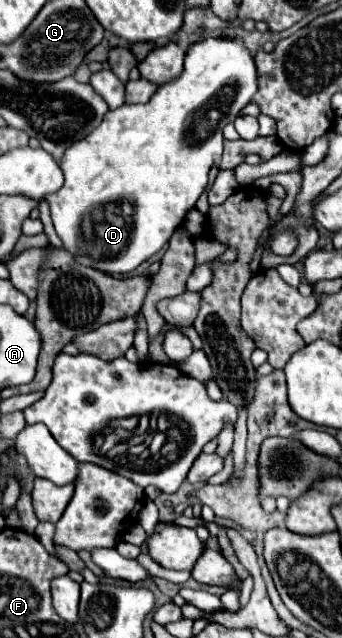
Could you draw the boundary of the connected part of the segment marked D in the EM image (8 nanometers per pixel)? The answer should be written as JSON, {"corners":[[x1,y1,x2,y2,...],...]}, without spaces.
{"corners":[[206,37,202,41,196,41,188,47,186,57,184,57,184,71,178,79,158,87,158,91,150,97,148,103,142,105,122,105,114,111,108,111,104,121,82,141,76,141,74,145,70,145,64,153,62,159,62,171,64,171,64,185,62,189,58,189,56,193,46,195,46,201,50,203,50,213,52,213,52,221,54,221,54,229,58,233,58,237,62,239,66,251,70,251,82,265,106,271,106,273,130,273,132,269,136,269,140,263,144,263,146,259,150,259,152,255,156,255,164,243,168,243,168,239,172,237,174,229,182,225,182,219,186,217,186,211,190,211,198,197,204,193,206,185,208,185,208,171,210,167,220,159,222,155,222,143,224,143,224,135,222,129,232,123,240,111,252,101,254,93,258,89,258,73,256,73,256,65,254,65,254,55,250,53,250,49,244,45,242,39,238,37]]}

